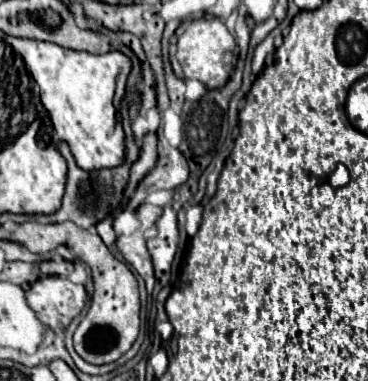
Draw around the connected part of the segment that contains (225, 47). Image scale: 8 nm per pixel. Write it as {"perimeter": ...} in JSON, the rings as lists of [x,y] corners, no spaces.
{"perimeter":[[[214,19],[214,23],[190,23],[188,29],[178,37],[176,57],[182,65],[186,79],[198,79],[208,89],[218,89],[230,79],[234,47],[236,41],[220,19]]]}

